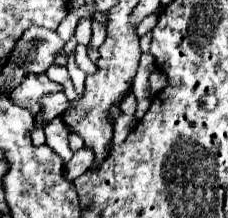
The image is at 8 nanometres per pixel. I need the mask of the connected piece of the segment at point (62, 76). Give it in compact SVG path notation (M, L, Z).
M53 64L53 66L49 66L47 76L49 76L49 78L53 78L55 82L63 84L63 88L65 88L63 92L65 92L65 94L67 94L67 98L71 100L71 78L69 78L67 68L65 68L65 66L59 66L59 64Z

